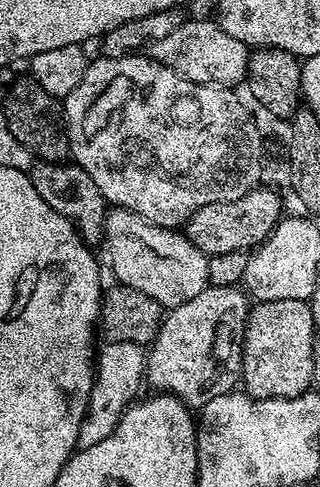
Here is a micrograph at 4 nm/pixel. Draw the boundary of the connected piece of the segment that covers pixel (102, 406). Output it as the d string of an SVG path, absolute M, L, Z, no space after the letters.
M105 341L102 346L104 347L101 350L99 347L98 350L98 369L92 379L92 391L88 397L88 407L84 412L84 419L76 441L77 447L81 450L99 444L101 440L106 440L106 436L110 436L110 432L114 432L114 428L119 424L120 418L124 414L124 409L137 401L136 389L139 388L140 382L142 386L146 378L146 350L143 345L134 342Z

